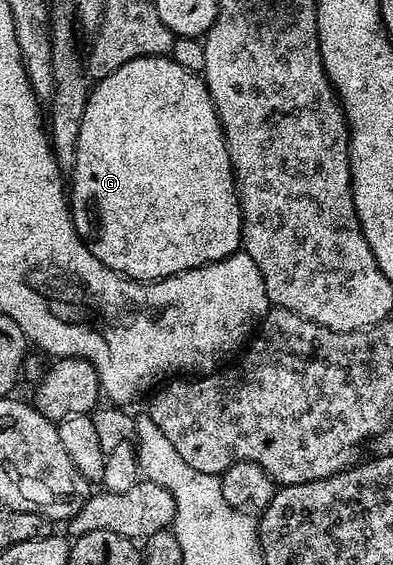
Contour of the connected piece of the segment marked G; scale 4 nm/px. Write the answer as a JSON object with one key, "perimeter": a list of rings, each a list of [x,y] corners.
{"perimeter":[[[163,56],[137,58],[124,64],[124,68],[116,68],[112,76],[97,79],[84,108],[80,140],[76,140],[76,164],[68,178],[68,197],[76,232],[81,236],[82,243],[92,252],[92,256],[96,256],[100,264],[112,268],[117,274],[122,274],[125,278],[135,278],[137,282],[157,282],[160,278],[171,278],[185,270],[200,268],[204,264],[219,262],[239,253],[242,246],[242,209],[238,203],[238,188],[234,181],[234,170],[230,167],[226,137],[218,119],[218,110],[201,73],[180,68],[180,64],[176,64],[168,56]]]}

